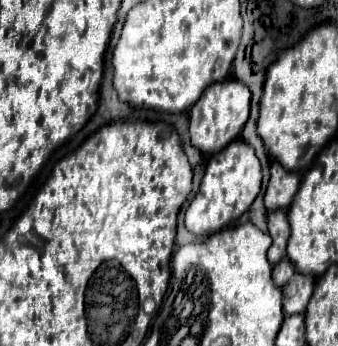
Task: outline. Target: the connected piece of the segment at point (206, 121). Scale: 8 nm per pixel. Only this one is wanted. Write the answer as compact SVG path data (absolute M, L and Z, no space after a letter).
M230 77L226 81L212 83L188 113L192 145L202 153L218 153L220 149L224 149L224 145L240 137L240 129L244 127L244 121L248 121L248 109L250 89L242 81Z

